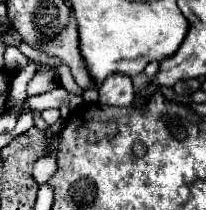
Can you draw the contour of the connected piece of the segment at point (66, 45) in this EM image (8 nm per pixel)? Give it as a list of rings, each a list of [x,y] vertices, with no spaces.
[[[71,18],[71,22],[65,26],[65,30],[59,34],[59,38],[55,38],[55,42],[51,42],[51,46],[47,46],[47,54],[49,56],[59,56],[71,70],[75,82],[87,90],[95,84],[95,80],[91,80],[91,74],[85,66],[85,60],[79,52],[79,32],[77,32],[77,24]]]

